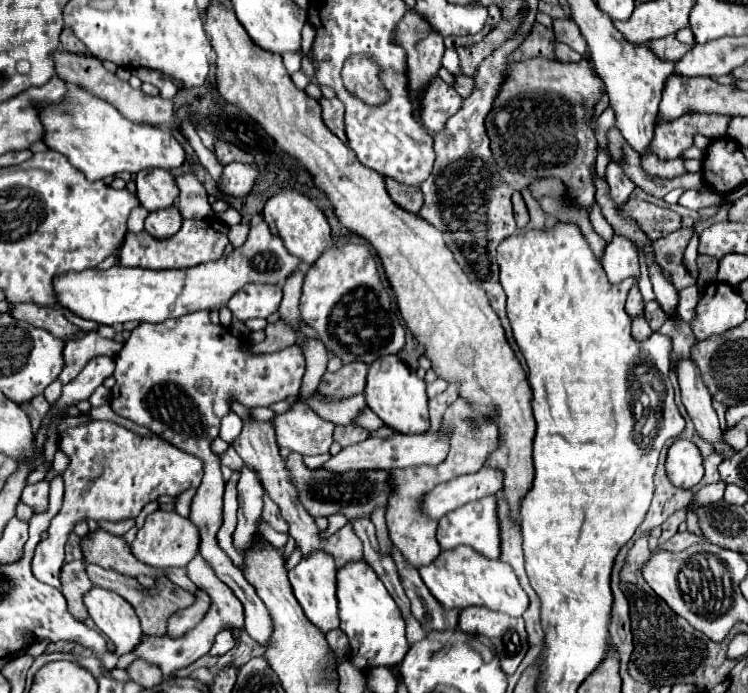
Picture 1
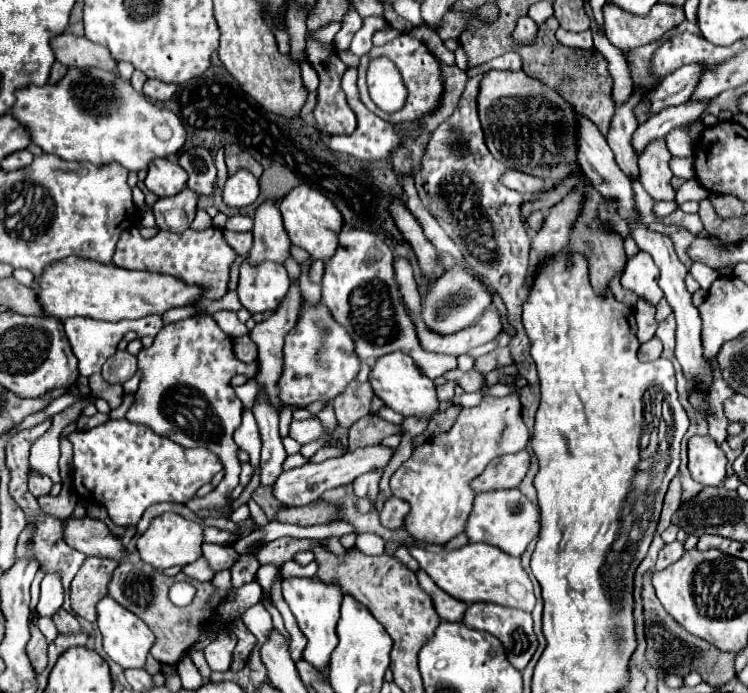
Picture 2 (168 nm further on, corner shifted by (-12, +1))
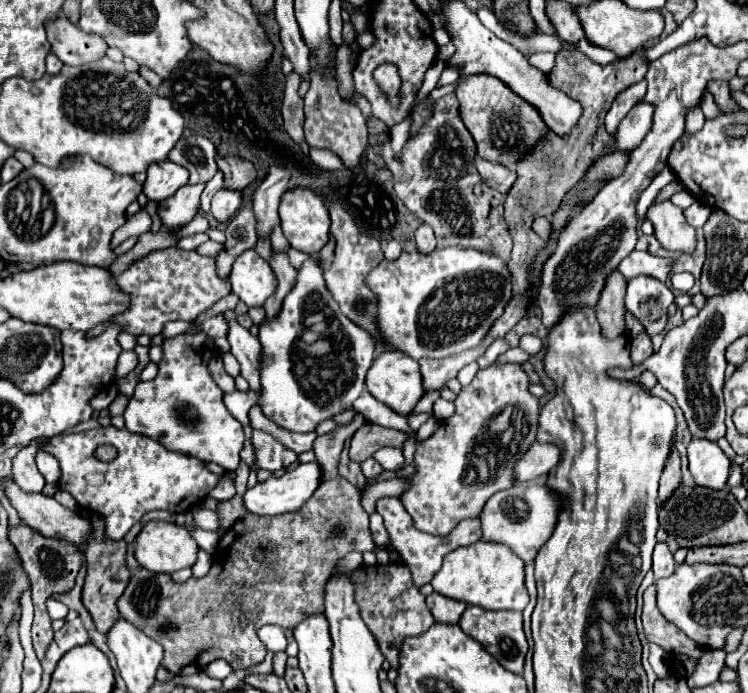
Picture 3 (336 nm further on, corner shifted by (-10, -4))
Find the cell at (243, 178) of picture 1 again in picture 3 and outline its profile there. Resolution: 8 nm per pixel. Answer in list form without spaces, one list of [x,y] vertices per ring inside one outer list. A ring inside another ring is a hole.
[[[222,188],[212,198],[212,216],[218,222],[228,222],[242,208],[242,192]]]

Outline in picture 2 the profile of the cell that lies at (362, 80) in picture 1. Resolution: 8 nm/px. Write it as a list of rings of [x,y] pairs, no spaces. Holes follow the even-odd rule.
[[[400,33],[400,37],[396,37],[396,41],[390,41],[390,43],[386,43],[386,45],[382,45],[382,47],[372,47],[370,55],[360,57],[360,65],[358,65],[358,91],[360,91],[362,103],[364,103],[370,111],[374,111],[376,115],[380,115],[380,117],[382,117],[384,121],[388,121],[388,123],[402,123],[402,121],[414,121],[414,119],[418,119],[422,113],[434,111],[434,107],[438,107],[438,103],[440,103],[444,85],[442,85],[440,65],[438,65],[438,61],[432,57],[432,53],[428,51],[428,47],[426,47],[420,39],[416,39],[414,35],[410,35],[410,33]],[[382,55],[384,55],[384,57],[390,57],[390,59],[398,65],[400,75],[404,77],[404,83],[406,83],[406,87],[408,87],[408,101],[406,101],[406,105],[404,105],[400,111],[396,111],[396,113],[384,113],[384,111],[370,99],[368,87],[366,87],[366,69],[368,69],[368,63],[370,63],[372,57],[382,57]]]

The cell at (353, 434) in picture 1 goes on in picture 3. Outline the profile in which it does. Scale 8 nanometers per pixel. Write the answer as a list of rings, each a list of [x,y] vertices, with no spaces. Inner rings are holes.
[[[364,422],[358,432],[352,436],[350,442],[350,460],[354,462],[364,462],[368,456],[372,456],[378,448],[382,446],[394,446],[402,448],[404,442],[408,440],[408,434],[402,430],[392,430],[392,428],[382,428],[370,422]]]

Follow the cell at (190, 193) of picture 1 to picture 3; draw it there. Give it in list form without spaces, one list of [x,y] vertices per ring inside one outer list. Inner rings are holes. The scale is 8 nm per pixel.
[[[184,136],[168,156],[172,162],[188,168],[188,184],[204,184],[218,172],[216,148],[206,136]]]

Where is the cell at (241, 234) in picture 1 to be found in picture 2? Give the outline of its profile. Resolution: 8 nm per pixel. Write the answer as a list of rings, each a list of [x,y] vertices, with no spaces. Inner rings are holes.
[[[224,231],[224,241],[228,241],[228,245],[232,245],[232,249],[236,251],[236,255],[248,255],[250,247],[252,247],[252,233],[234,233],[234,231]]]

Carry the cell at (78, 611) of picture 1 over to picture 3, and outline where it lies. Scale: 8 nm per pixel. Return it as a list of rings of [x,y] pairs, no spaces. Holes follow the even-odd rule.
[[[92,514],[90,522],[94,526],[94,534],[92,534],[92,538],[84,550],[88,572],[86,572],[84,586],[82,586],[82,604],[90,612],[96,630],[106,634],[106,630],[110,630],[114,620],[118,620],[116,600],[118,600],[118,596],[122,596],[122,590],[126,588],[126,582],[130,578],[130,572],[126,568],[126,542],[124,540],[112,540],[106,536],[106,524],[100,518],[100,514]]]

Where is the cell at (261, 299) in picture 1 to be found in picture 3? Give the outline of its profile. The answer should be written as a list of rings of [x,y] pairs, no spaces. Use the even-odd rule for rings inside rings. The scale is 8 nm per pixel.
[[[256,250],[242,252],[230,272],[232,292],[248,306],[258,308],[262,306],[278,288],[278,278],[274,270],[268,266],[264,258],[256,254]]]

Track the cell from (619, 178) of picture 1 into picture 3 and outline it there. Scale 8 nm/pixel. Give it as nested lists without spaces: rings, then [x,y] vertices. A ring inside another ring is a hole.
[[[642,80],[642,82],[638,82],[638,84],[634,84],[634,86],[630,86],[628,90],[624,90],[622,94],[618,94],[618,98],[614,100],[614,104],[612,104],[612,108],[608,110],[608,114],[606,114],[606,132],[608,134],[616,134],[616,130],[618,130],[618,124],[622,122],[622,118],[630,112],[630,108],[634,106],[634,104],[638,104],[642,98],[644,98],[644,94],[646,94],[646,82]]]

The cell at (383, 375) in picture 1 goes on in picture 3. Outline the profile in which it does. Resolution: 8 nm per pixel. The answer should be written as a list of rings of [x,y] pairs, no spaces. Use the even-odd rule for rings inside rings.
[[[384,350],[374,358],[374,364],[370,366],[366,374],[366,386],[368,386],[368,392],[376,400],[384,402],[388,408],[392,408],[394,412],[402,416],[408,416],[416,408],[420,398],[424,396],[422,374],[420,374],[418,362],[400,350]]]

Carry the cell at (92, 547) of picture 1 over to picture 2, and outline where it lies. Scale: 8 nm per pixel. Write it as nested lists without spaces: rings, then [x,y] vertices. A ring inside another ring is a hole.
[[[74,515],[64,519],[64,541],[84,555],[112,557],[116,561],[122,557],[124,551],[120,539],[108,531],[106,523],[88,515],[82,519]]]

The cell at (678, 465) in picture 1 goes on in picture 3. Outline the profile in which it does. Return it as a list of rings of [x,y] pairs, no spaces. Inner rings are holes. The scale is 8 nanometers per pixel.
[[[692,438],[688,444],[688,460],[694,482],[704,488],[722,490],[728,480],[730,458],[718,448],[716,442]]]

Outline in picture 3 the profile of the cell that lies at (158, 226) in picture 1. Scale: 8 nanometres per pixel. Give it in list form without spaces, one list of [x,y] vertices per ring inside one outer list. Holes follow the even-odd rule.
[[[186,184],[174,196],[158,204],[158,216],[166,228],[186,226],[200,210],[200,194],[204,184]]]

